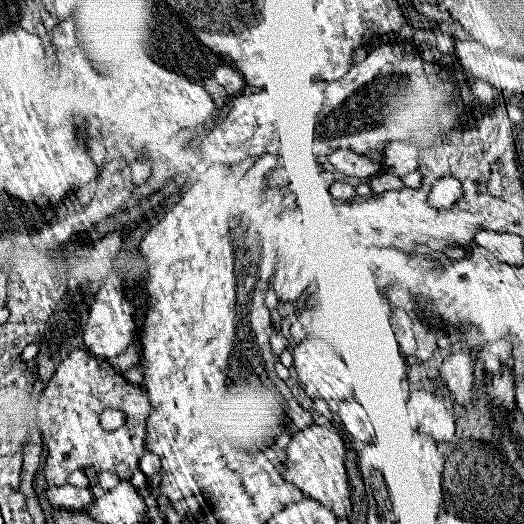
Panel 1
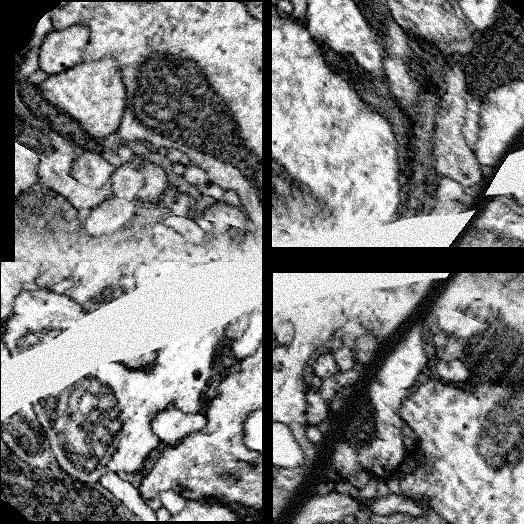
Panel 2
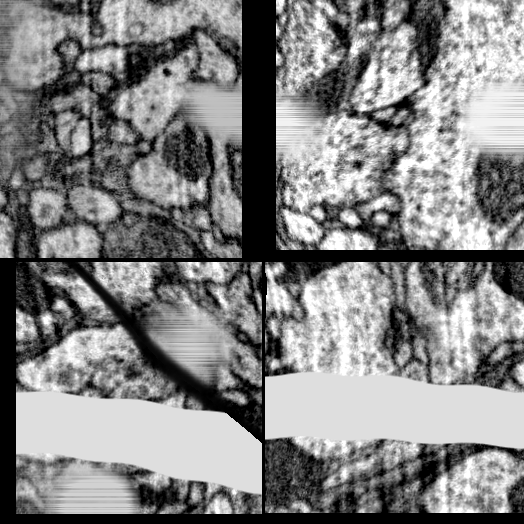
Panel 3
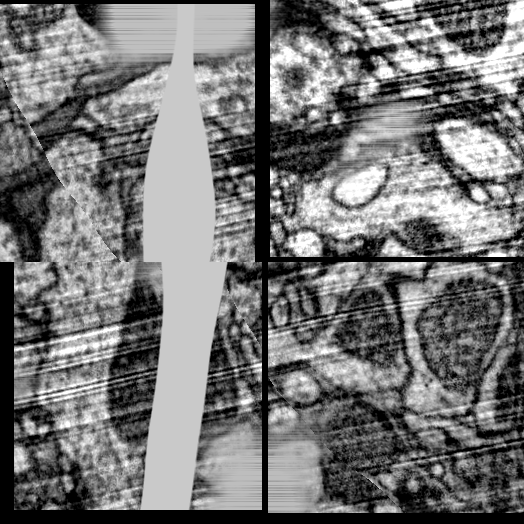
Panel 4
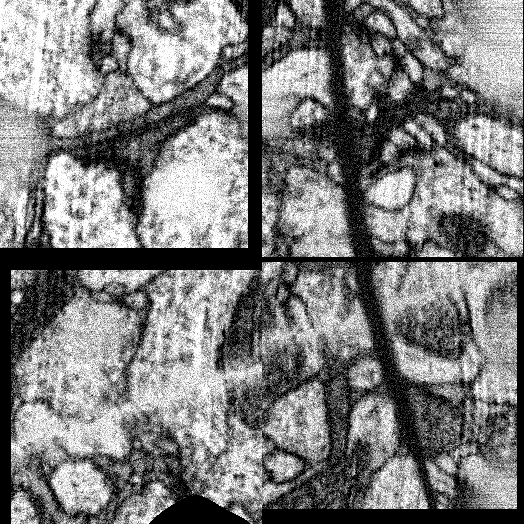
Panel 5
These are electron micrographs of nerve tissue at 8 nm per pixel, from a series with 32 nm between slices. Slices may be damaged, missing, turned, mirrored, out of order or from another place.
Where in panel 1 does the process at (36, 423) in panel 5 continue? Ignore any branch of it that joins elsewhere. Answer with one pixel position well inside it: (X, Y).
(68, 496)

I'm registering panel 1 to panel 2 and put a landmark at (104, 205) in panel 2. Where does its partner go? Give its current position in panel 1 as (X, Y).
(426, 433)

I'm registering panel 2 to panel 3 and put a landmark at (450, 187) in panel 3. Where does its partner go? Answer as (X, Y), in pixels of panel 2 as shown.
(192, 33)

